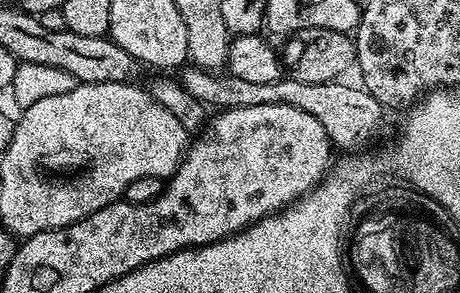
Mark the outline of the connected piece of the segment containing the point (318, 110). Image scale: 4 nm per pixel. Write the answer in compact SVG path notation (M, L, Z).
M185 65L179 68L178 71L179 83L185 87L186 92L190 93L191 97L197 98L198 101L204 103L205 107L208 109L227 109L233 107L234 109L246 109L246 105L294 105L294 109L302 109L302 113L310 113L310 117L315 117L318 122L322 124L322 129L326 129L326 137L329 143L332 144L333 148L339 149L340 147L344 150L344 153L356 153L361 149L359 147L364 147L376 134L380 131L380 122L383 121L384 115L386 115L385 108L380 106L380 103L376 98L374 98L369 91L364 90L363 86L355 85L356 87L351 87L350 84L344 83L348 81L333 81L330 83L307 83L306 81L294 81L293 79L282 77L278 81L266 81L266 85L261 85L255 81L242 81L242 77L234 77L227 73L213 73L210 71L205 71L202 67L197 67L195 65Z

